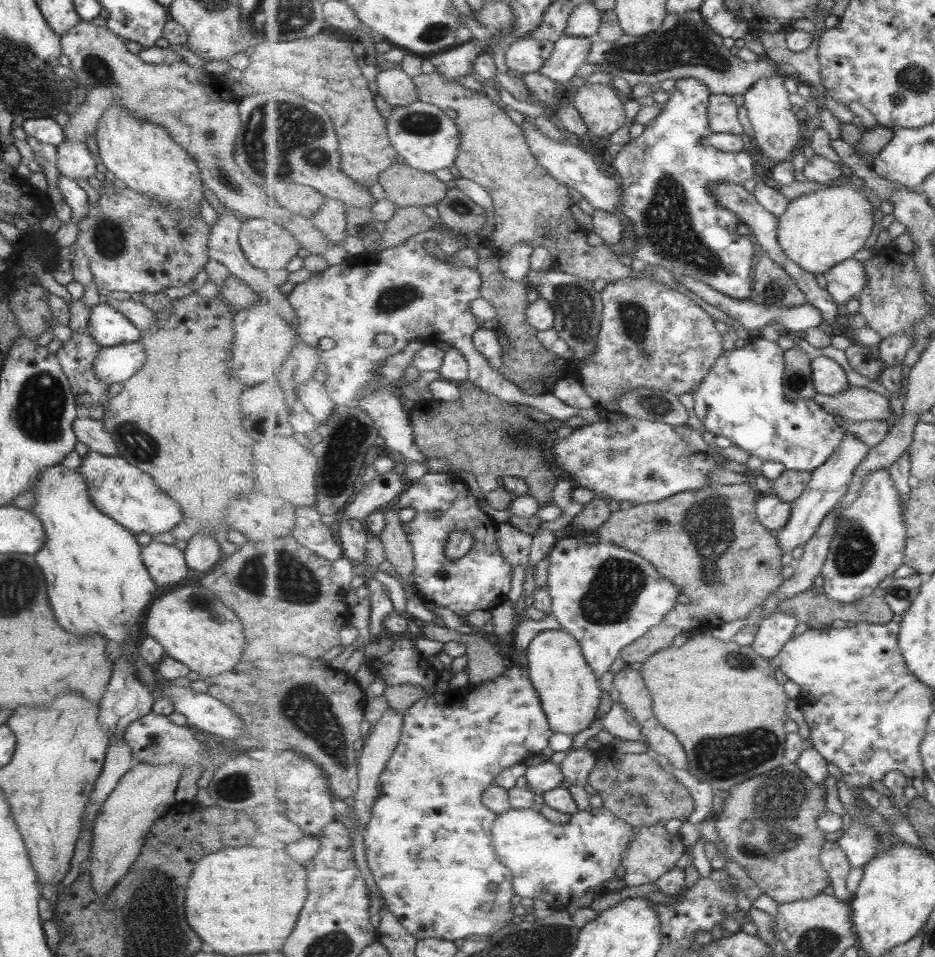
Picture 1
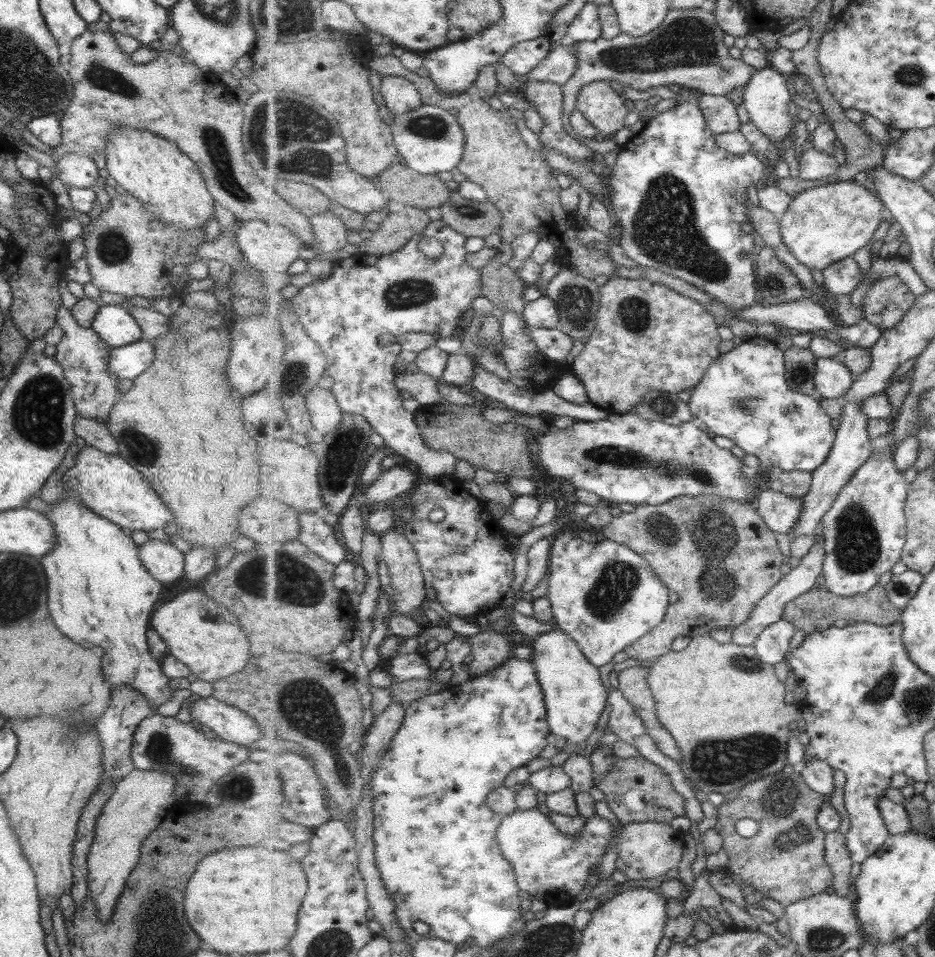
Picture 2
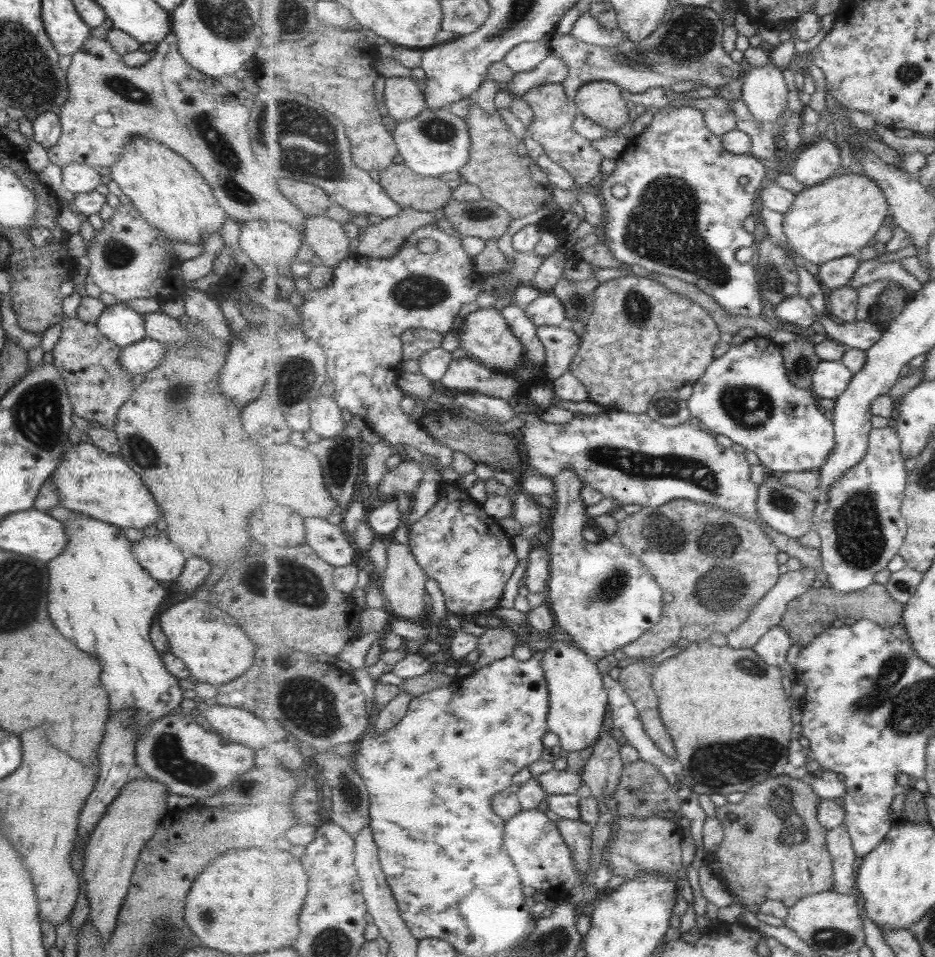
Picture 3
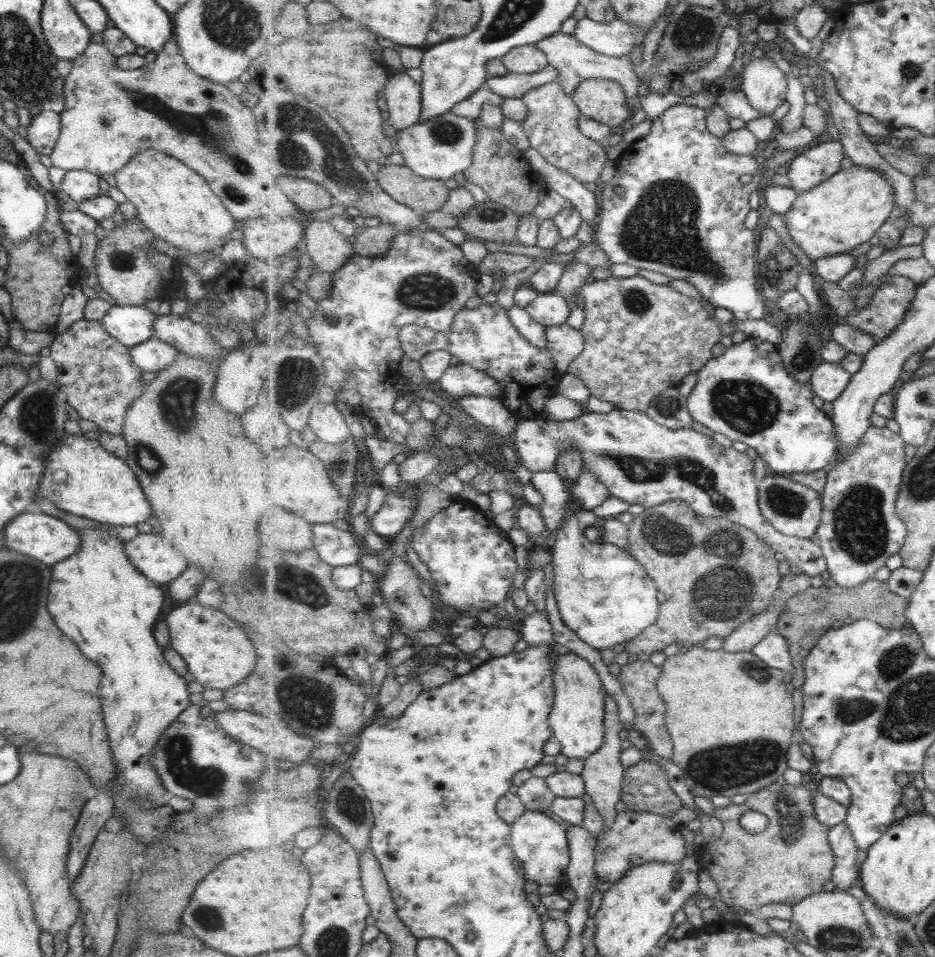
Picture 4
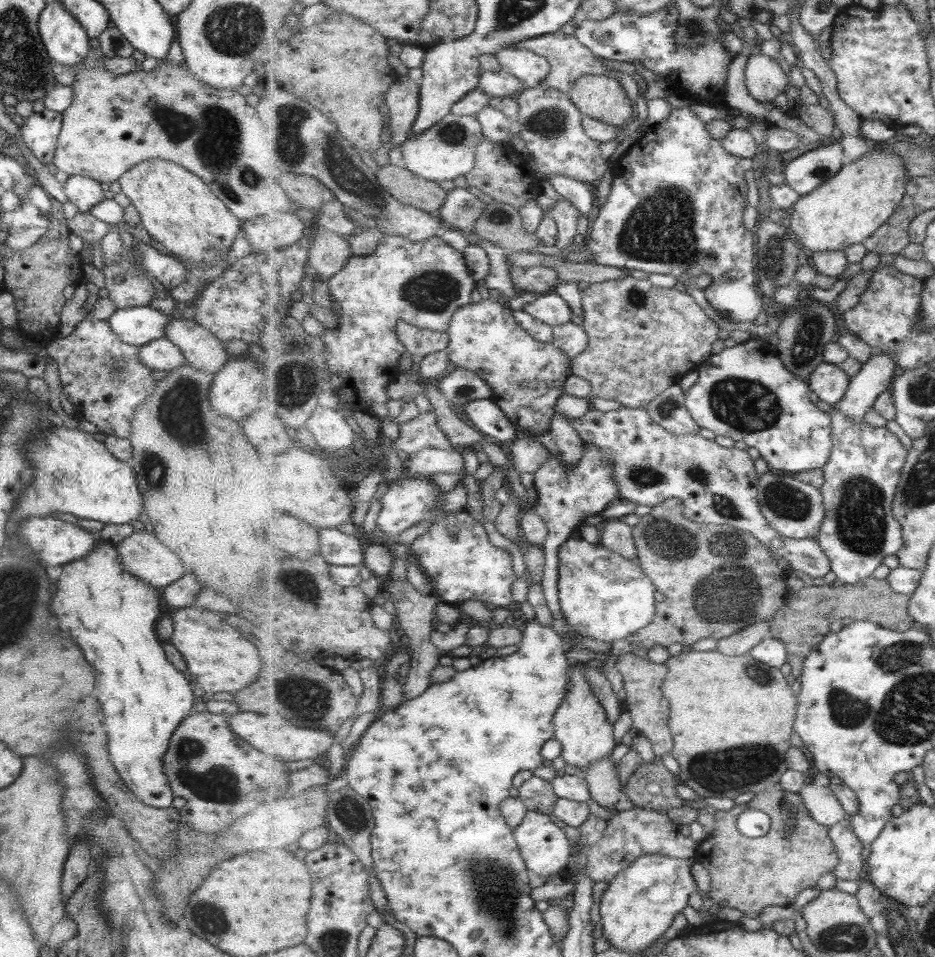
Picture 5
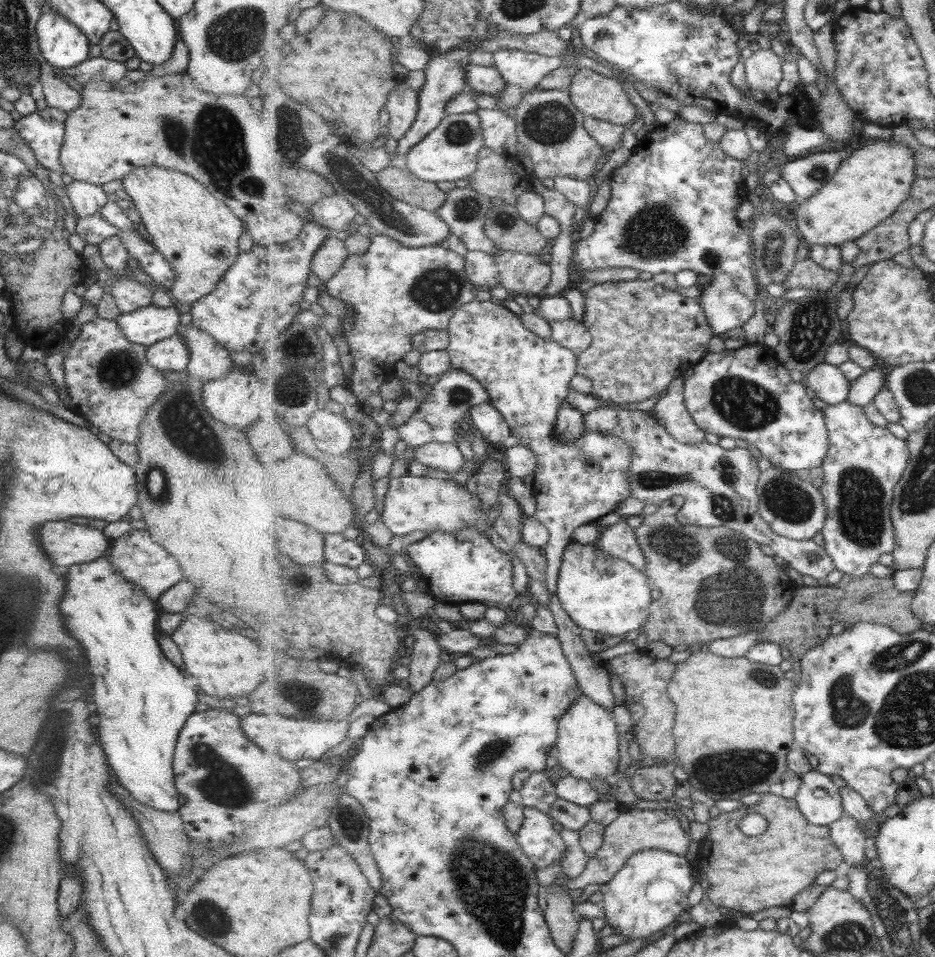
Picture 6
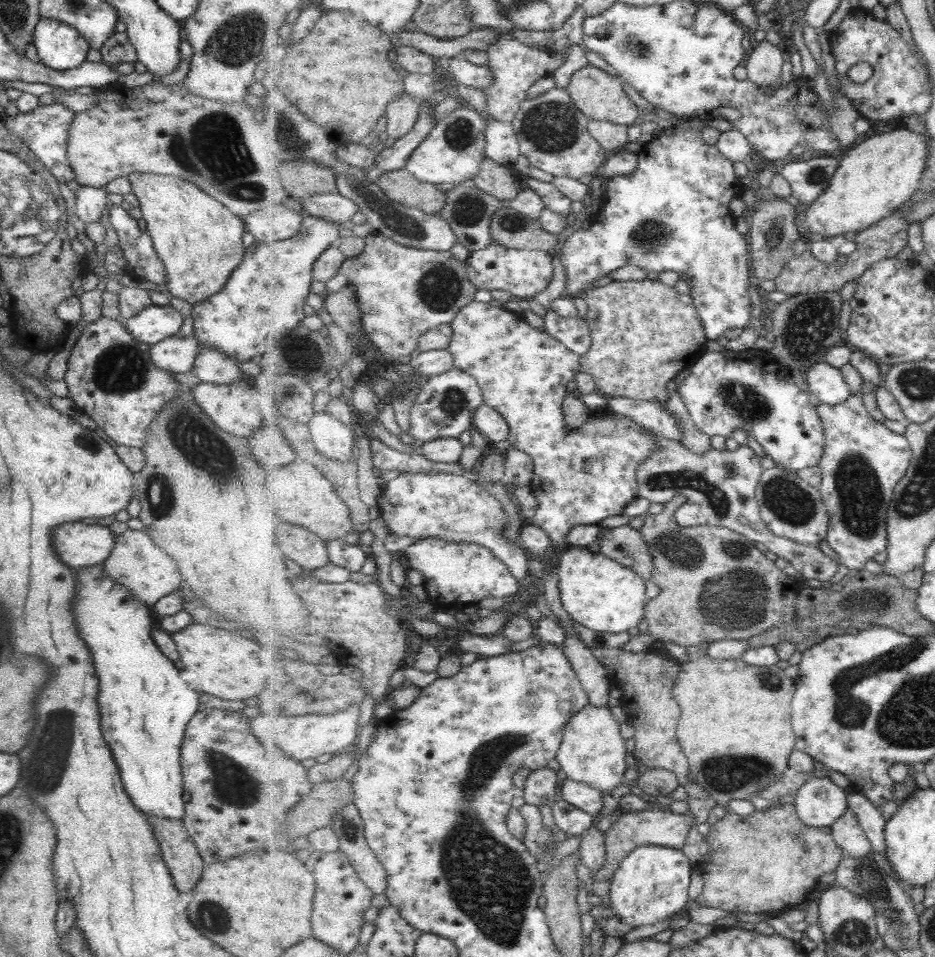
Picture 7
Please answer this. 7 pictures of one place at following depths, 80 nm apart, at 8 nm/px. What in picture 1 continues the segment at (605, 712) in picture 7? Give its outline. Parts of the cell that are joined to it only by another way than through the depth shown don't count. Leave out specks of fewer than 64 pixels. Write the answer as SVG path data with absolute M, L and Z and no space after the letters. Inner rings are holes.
M565 628L546 630L532 640L526 652L530 678L540 693L552 730L573 737L589 728L601 706L603 690L599 687L599 676L589 666L580 642Z

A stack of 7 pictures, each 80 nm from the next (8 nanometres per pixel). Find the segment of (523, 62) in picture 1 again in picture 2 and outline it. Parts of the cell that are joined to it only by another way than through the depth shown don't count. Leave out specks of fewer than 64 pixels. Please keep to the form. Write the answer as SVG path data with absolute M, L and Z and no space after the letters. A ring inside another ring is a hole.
M544 37L521 42L509 50L501 61L513 72L523 77L532 72L542 60L547 58L551 53L552 44Z

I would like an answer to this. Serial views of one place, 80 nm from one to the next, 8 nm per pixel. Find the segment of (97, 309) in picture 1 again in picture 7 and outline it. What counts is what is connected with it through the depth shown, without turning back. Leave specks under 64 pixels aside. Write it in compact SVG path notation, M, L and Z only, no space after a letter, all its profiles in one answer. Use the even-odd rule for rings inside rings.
M149 305L136 315L121 319L126 331L139 342L155 344L173 336L181 326L183 317L171 305Z

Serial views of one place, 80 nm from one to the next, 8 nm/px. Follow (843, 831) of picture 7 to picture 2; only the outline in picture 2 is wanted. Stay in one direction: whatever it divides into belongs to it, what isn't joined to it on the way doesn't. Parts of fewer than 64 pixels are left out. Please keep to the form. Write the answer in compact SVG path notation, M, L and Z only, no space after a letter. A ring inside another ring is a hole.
M838 831L827 833L825 860L834 874L832 887L841 896L849 896L851 892L851 851L847 846L846 834Z

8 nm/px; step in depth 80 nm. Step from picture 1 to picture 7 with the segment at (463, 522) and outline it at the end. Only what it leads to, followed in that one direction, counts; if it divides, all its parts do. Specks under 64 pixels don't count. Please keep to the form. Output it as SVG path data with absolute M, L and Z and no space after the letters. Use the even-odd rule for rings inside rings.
M425 537L417 540L403 550L411 568L420 571L424 577L423 587L428 599L437 604L439 610L463 610L467 605L475 605L487 598L505 598L518 595L519 579L492 550L477 543L449 542L444 538Z

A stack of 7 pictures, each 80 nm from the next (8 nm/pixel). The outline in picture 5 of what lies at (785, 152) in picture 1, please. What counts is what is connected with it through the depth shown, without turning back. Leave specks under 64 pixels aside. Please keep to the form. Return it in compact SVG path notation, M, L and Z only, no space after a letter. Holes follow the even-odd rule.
M752 51L746 66L746 85L759 103L773 104L779 94L784 94L787 76L775 59Z

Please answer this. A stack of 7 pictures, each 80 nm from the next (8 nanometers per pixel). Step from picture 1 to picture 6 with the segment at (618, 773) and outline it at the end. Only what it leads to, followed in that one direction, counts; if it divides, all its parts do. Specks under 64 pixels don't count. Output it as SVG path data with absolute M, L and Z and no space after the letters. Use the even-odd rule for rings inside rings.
M665 764L640 766L631 776L631 786L636 796L641 800L655 800L655 802L673 800L679 782L673 776L671 768Z

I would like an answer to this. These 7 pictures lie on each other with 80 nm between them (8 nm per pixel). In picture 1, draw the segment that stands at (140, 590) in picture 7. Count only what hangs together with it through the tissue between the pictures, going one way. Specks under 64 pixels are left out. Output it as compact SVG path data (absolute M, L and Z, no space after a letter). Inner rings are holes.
M151 541L140 547L140 557L155 587L175 584L187 574L183 553L173 545Z

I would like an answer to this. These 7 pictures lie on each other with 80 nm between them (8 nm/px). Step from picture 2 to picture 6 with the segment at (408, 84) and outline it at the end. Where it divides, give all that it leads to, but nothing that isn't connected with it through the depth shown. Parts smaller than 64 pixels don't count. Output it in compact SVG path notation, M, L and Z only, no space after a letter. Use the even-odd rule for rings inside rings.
M403 82L392 90L386 109L390 115L390 123L385 132L400 141L417 119L420 110L419 93Z

